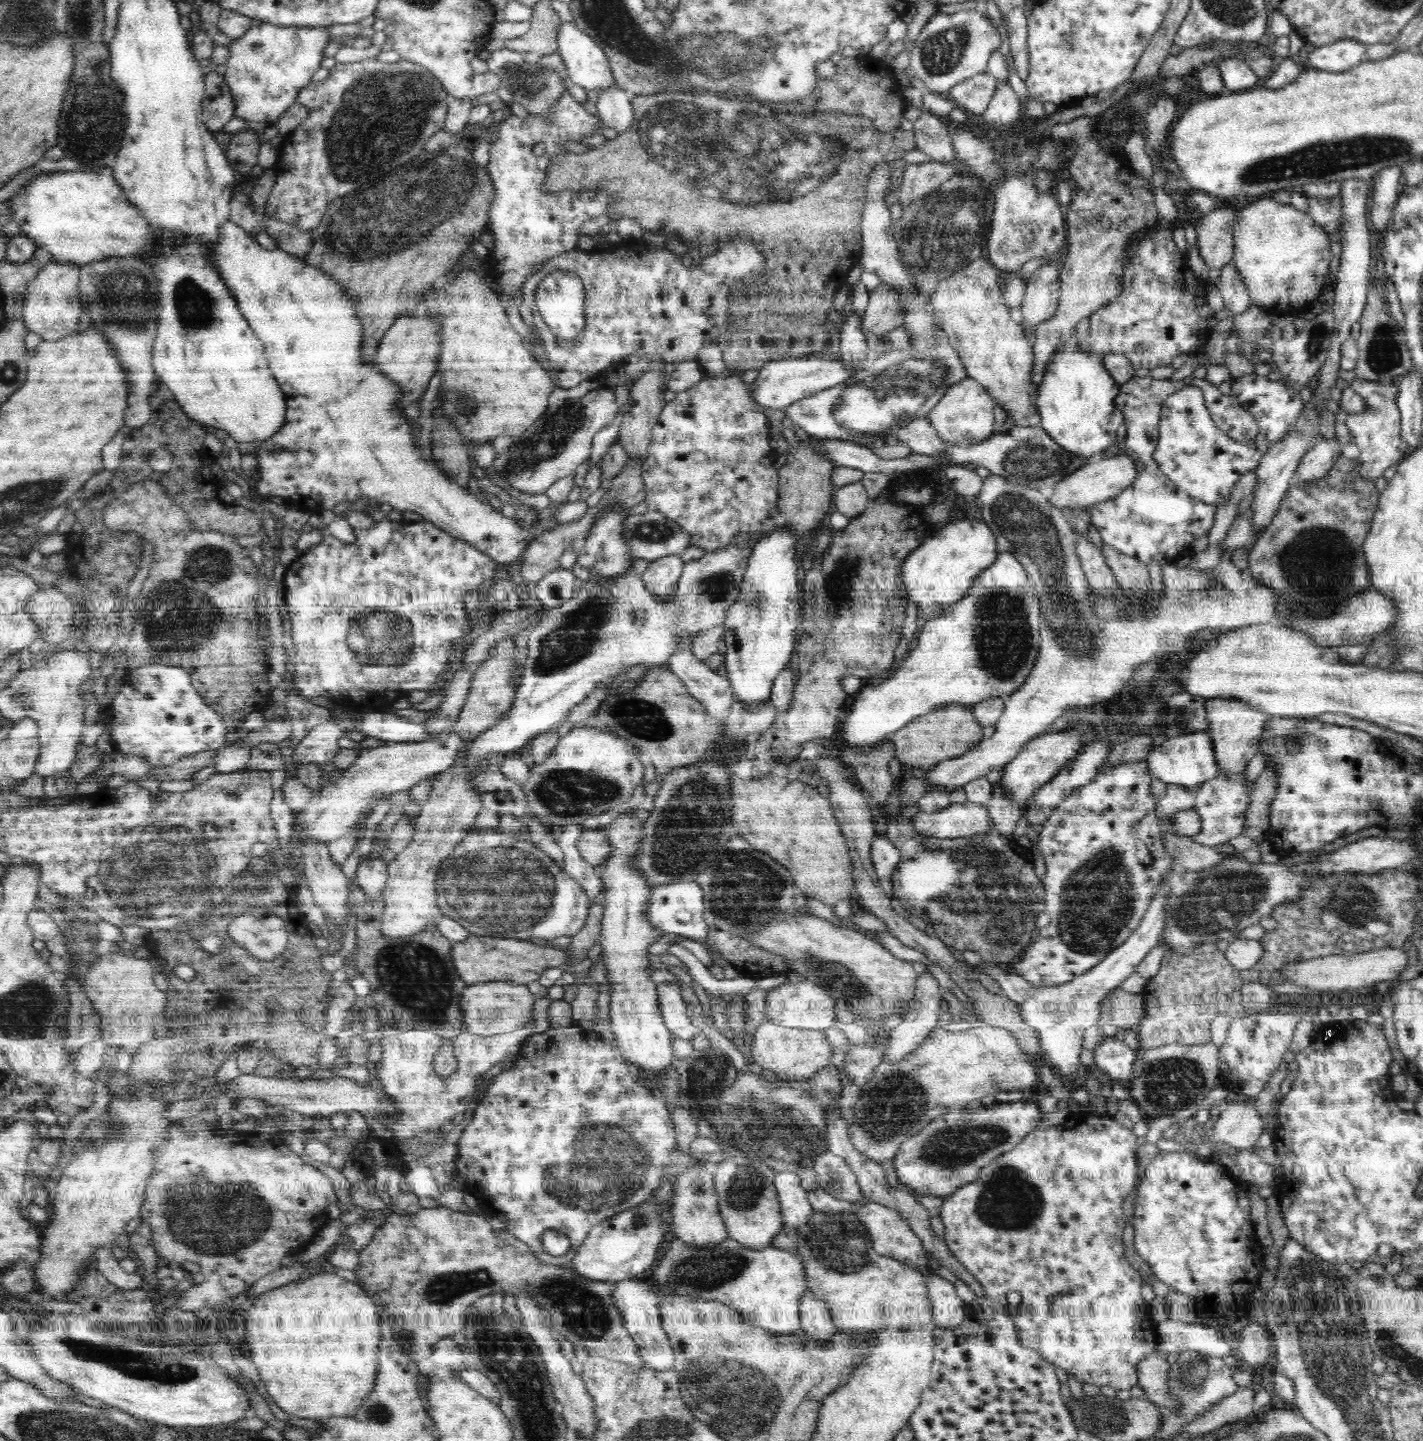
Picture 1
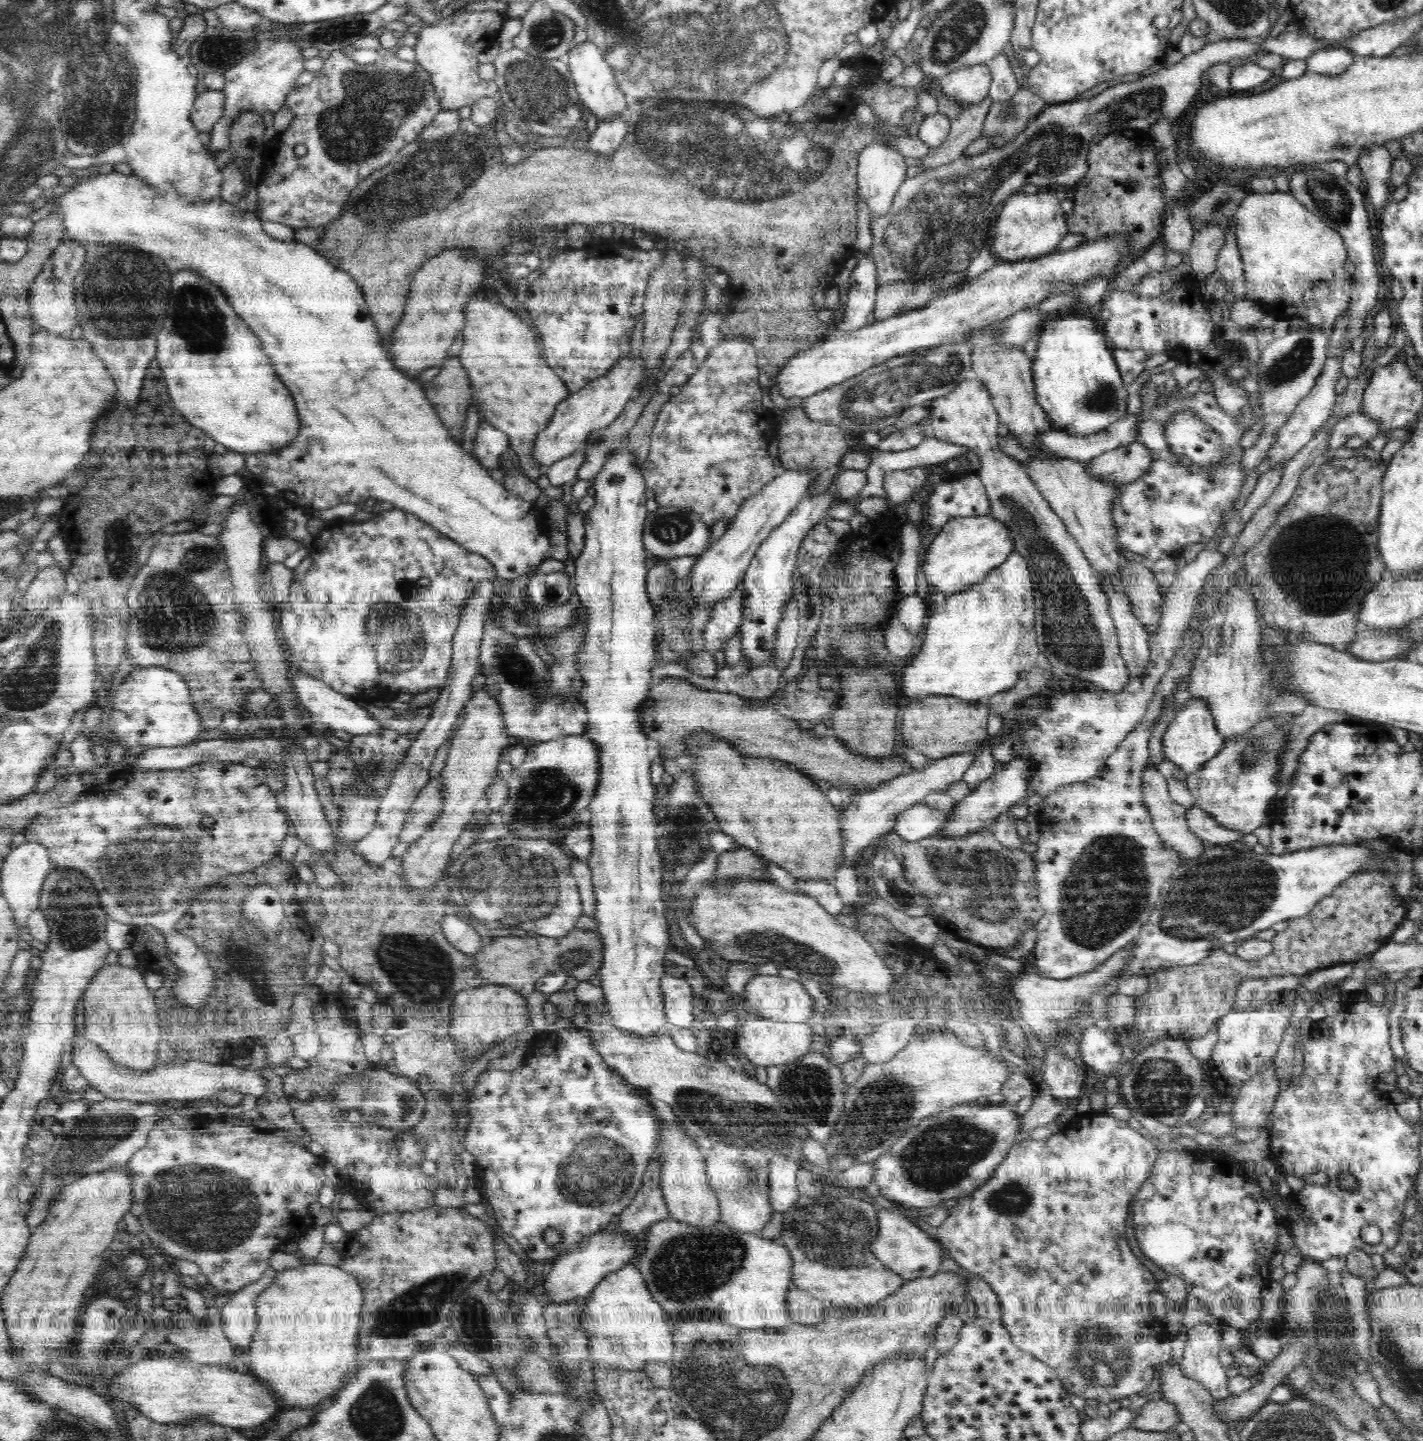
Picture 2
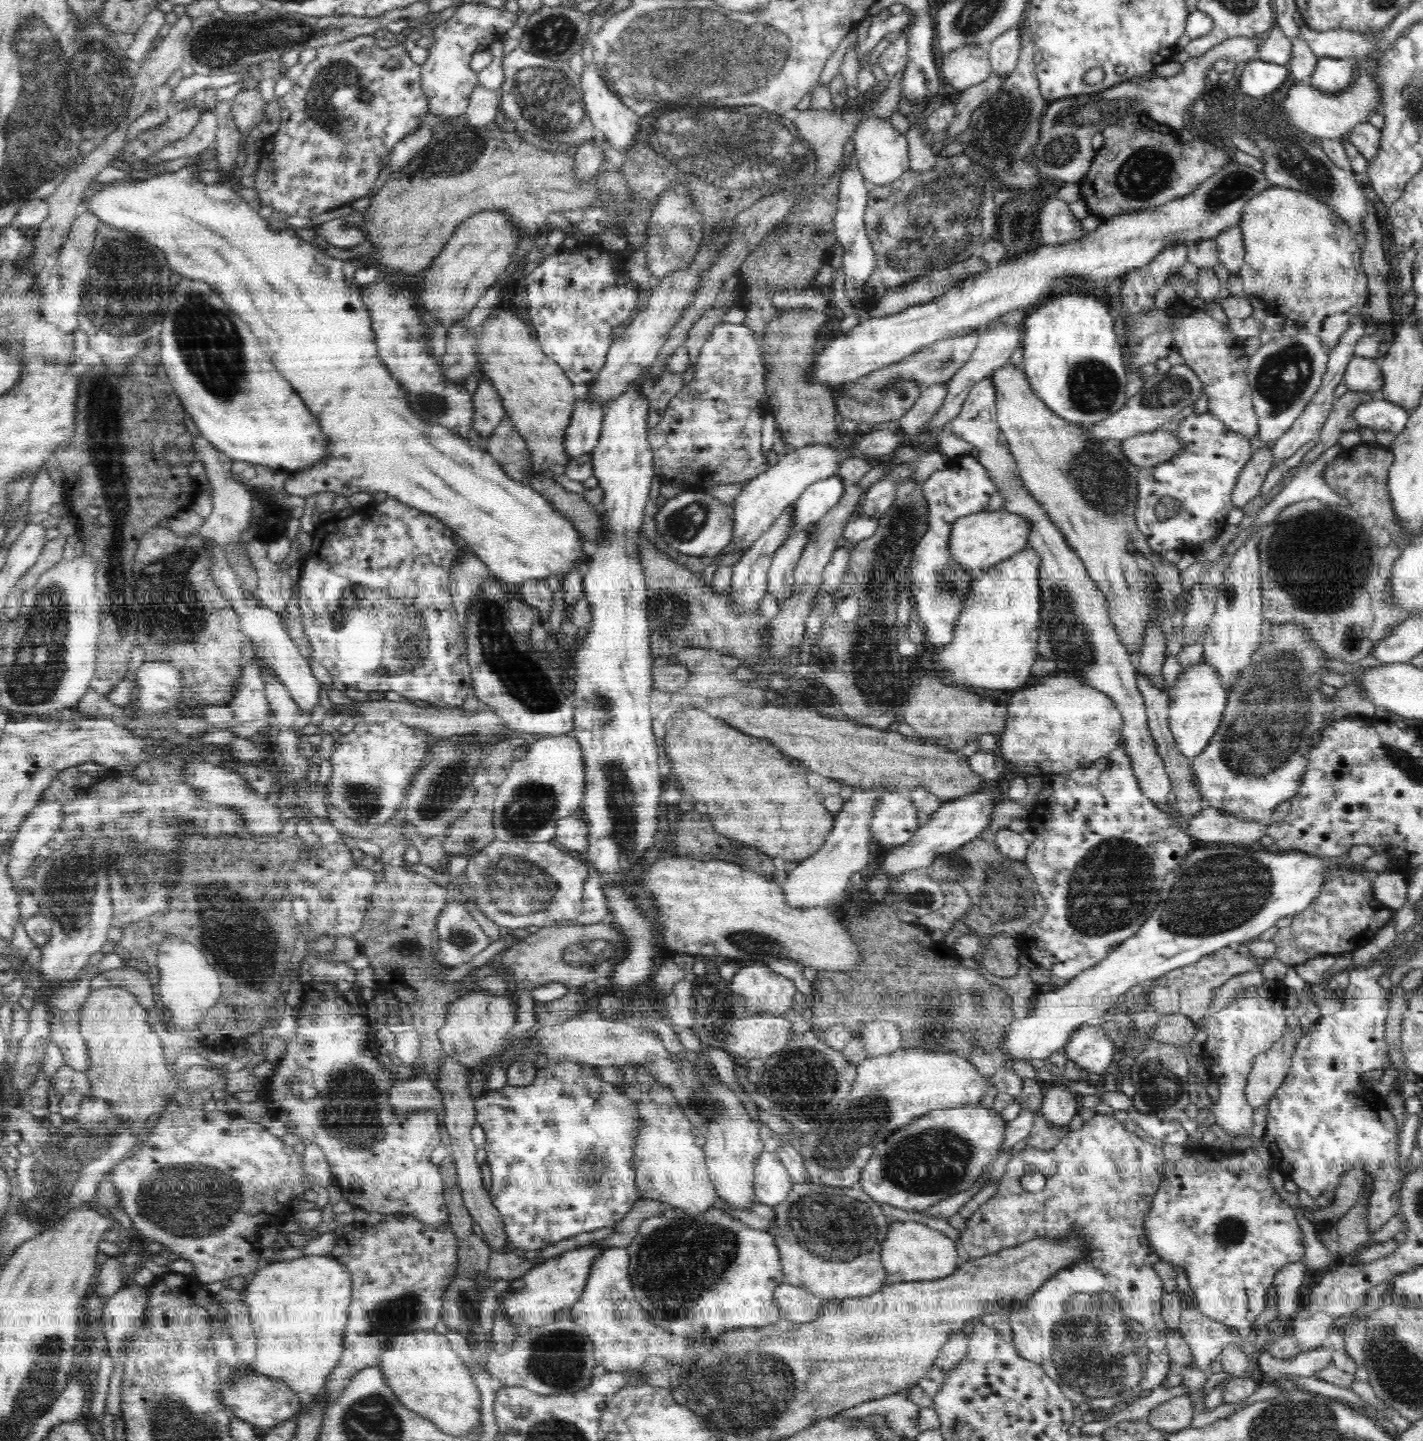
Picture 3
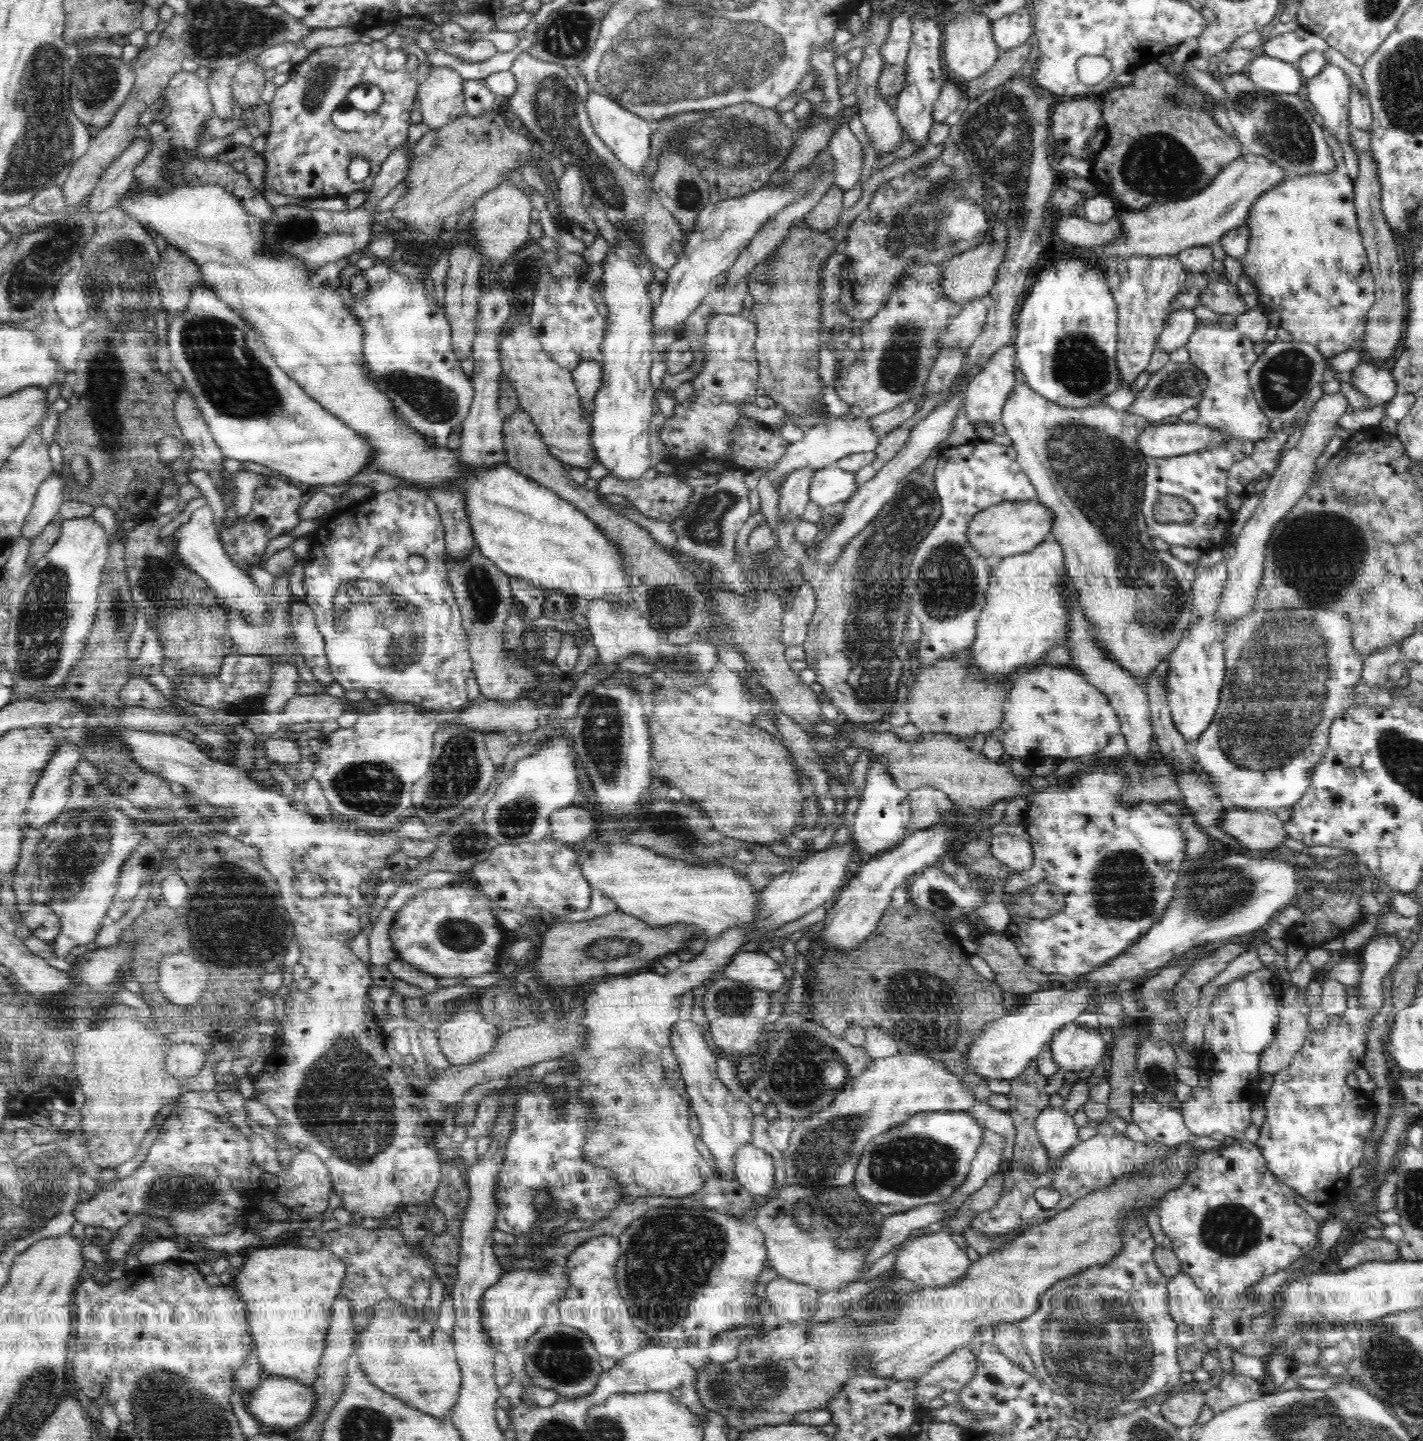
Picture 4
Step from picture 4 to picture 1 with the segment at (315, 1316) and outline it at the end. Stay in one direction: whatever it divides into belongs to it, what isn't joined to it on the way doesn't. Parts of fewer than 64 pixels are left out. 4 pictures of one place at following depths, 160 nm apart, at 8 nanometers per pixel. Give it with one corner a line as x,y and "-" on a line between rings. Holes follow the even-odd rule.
320,1273
306,1280
294,1280
266,1292
260,1293
249,1307
244,1307
245,1341
247,1355
254,1363
261,1379
266,1383
266,1390
276,1402
277,1407
296,1419
324,1420
331,1417
352,1417
362,1406
363,1401
373,1392
378,1374
378,1352
381,1342
381,1320
377,1314
378,1305
362,1287
352,1281
346,1281
336,1273

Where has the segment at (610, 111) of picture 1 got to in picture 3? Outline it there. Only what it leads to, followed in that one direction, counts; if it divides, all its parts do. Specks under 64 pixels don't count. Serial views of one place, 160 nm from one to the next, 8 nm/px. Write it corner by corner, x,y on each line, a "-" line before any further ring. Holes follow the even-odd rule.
596,134
593,141
582,143
576,150
574,157
574,179
585,181
596,177
600,172
604,150
610,147
603,136

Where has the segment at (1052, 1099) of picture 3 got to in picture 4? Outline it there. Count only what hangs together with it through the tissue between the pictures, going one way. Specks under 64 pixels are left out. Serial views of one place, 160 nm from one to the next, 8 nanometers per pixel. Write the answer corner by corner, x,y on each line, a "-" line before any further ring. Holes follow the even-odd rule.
1048,1105
1036,1117
1035,1127
1042,1145
1048,1151
1050,1161
1059,1159
1071,1146
1078,1141
1078,1126
1064,1107

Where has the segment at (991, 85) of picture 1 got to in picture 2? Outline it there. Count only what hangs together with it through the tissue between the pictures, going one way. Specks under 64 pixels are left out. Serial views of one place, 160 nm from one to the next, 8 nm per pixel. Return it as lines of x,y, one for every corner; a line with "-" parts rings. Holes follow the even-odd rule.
988,64
966,66
936,81
944,95
961,105
978,104
989,96
992,76

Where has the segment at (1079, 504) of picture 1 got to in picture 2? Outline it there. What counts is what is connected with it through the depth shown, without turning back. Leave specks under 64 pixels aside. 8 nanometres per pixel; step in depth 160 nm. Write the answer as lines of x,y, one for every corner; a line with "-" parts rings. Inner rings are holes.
1136,440
1092,459
1088,473
1110,485
1126,485
1138,480
1150,466
1152,453

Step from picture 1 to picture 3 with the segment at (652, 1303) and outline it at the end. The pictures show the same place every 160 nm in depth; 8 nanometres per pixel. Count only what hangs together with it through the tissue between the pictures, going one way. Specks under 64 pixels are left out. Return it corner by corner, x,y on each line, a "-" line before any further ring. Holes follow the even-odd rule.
627,1248
602,1249
590,1268
580,1300
565,1314
586,1331
593,1342
595,1364
604,1366
608,1372
640,1370
650,1356
661,1356
669,1362
677,1359
672,1353
672,1334
646,1319
646,1311
634,1297
628,1268
630,1253

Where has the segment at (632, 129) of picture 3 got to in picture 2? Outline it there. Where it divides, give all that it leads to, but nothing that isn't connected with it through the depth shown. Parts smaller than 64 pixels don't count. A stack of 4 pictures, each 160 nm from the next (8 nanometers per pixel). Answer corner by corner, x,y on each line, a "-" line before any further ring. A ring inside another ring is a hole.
586,39
579,44
572,44
572,48
567,52
569,71
571,72
574,85
576,86
579,98
589,110
589,114
594,114
600,121
609,121
616,115
625,116
628,106
627,98
620,90
616,82
616,76
610,63
606,61
604,53
594,42

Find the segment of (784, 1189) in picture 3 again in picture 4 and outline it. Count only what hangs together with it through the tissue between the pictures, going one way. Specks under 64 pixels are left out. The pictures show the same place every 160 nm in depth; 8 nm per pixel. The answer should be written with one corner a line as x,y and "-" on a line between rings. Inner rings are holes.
753,1143
740,1146
736,1152
733,1176
752,1195
772,1196
775,1192
772,1156

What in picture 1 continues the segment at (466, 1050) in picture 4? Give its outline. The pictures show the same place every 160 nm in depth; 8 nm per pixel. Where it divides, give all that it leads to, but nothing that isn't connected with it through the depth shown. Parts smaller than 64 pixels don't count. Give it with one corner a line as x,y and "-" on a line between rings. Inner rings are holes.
484,982
468,985
462,993
460,1010
464,1027
478,1036
496,1036
520,1030
533,1020
534,996
524,984

